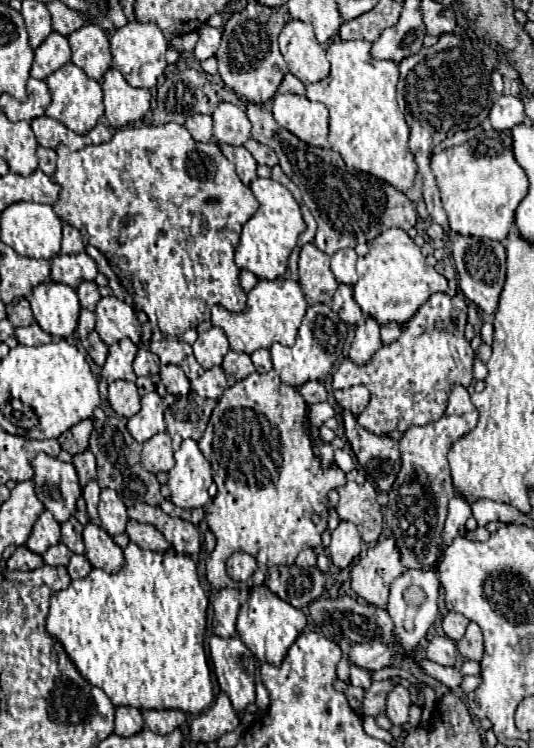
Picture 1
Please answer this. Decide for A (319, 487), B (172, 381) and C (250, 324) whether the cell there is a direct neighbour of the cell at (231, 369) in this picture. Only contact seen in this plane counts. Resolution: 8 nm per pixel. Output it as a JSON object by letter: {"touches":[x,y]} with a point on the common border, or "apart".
{"A":{"touches":[245,376]},"B":"apart","C":{"touches":[240,351]}}

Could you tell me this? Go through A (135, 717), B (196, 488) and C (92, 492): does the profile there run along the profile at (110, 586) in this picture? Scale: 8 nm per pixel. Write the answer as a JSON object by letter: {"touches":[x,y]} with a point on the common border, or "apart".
{"A":{"touches":[130,706]},"B":"apart","C":"apart"}

